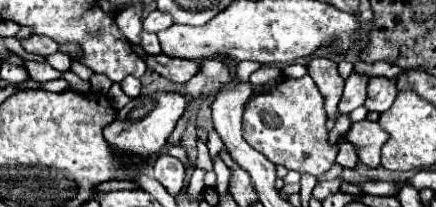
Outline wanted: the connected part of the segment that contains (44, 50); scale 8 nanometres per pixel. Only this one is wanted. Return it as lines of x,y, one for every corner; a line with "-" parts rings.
34,34
34,36
30,36
30,38
22,38
20,44
22,44
22,48
24,48
26,52
30,52
30,54
40,54
40,56
50,56
50,54
54,54
54,52
58,50
58,44
52,42
52,38
48,38
48,36
38,36
38,34

